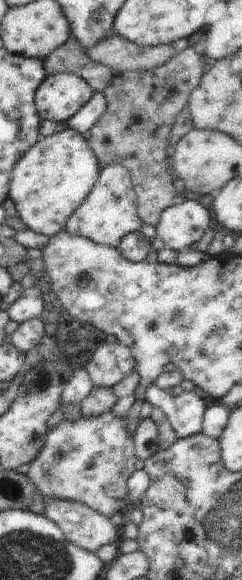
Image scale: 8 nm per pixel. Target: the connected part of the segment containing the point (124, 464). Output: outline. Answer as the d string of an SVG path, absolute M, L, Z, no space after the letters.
M112 409L101 415L81 415L74 420L64 419L47 432L38 456L29 464L27 477L46 499L74 501L89 506L109 519L117 512L126 514L134 505L128 500L128 478L138 470L141 460L135 453L135 433L128 430L126 417L117 416Z

